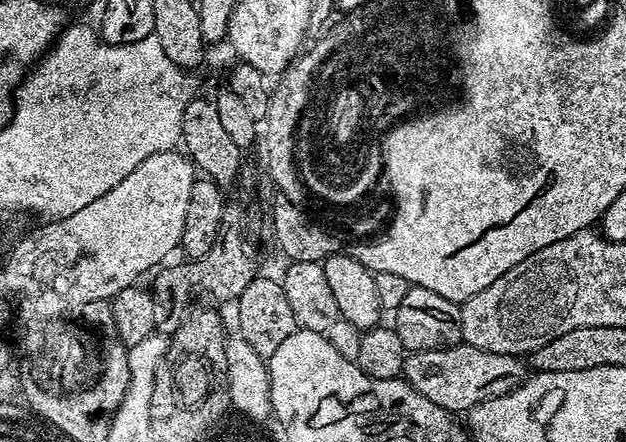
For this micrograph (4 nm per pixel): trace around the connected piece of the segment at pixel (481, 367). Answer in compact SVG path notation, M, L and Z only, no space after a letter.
M460 343L441 351L408 353L403 364L402 380L425 395L429 403L437 403L437 407L452 415L463 415L477 403L485 403L513 391L528 373L528 366L518 357L497 355L493 351L481 351L481 347Z

